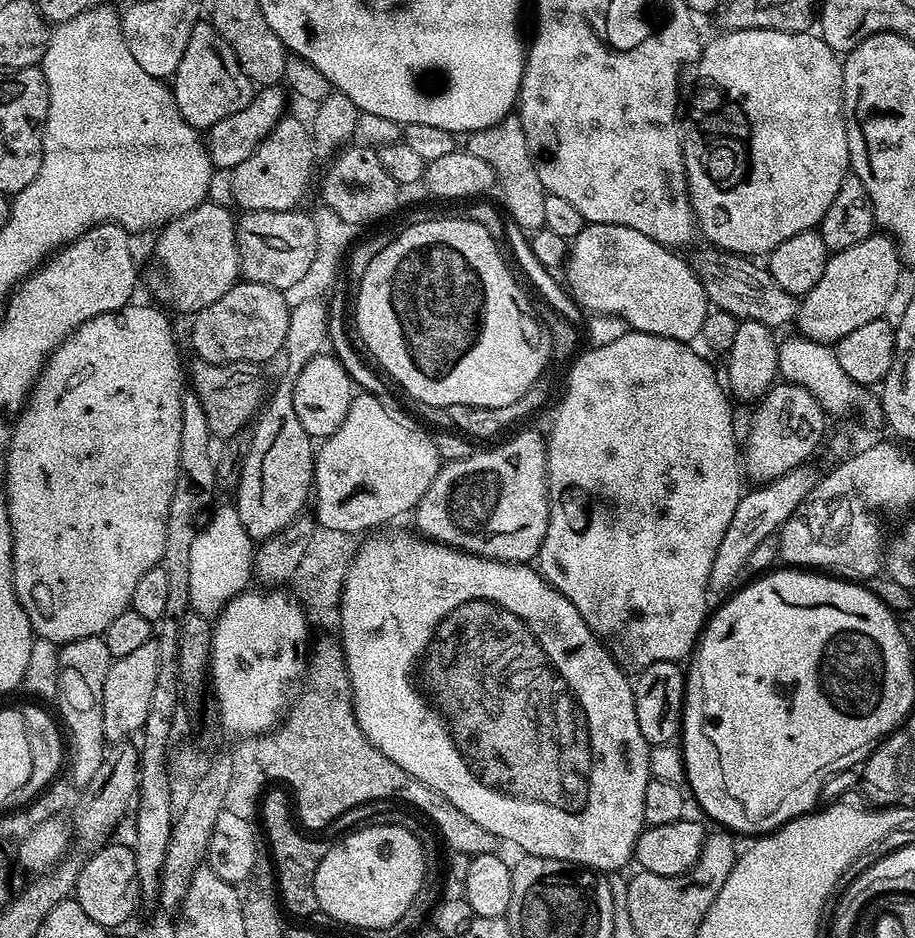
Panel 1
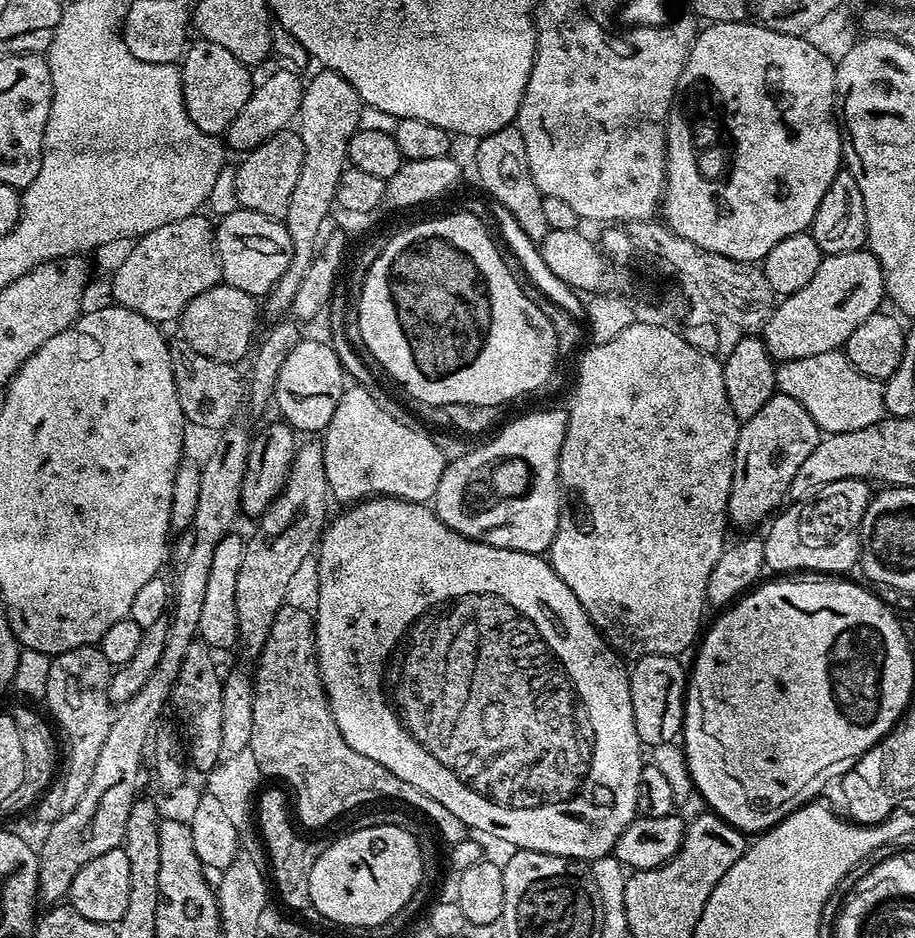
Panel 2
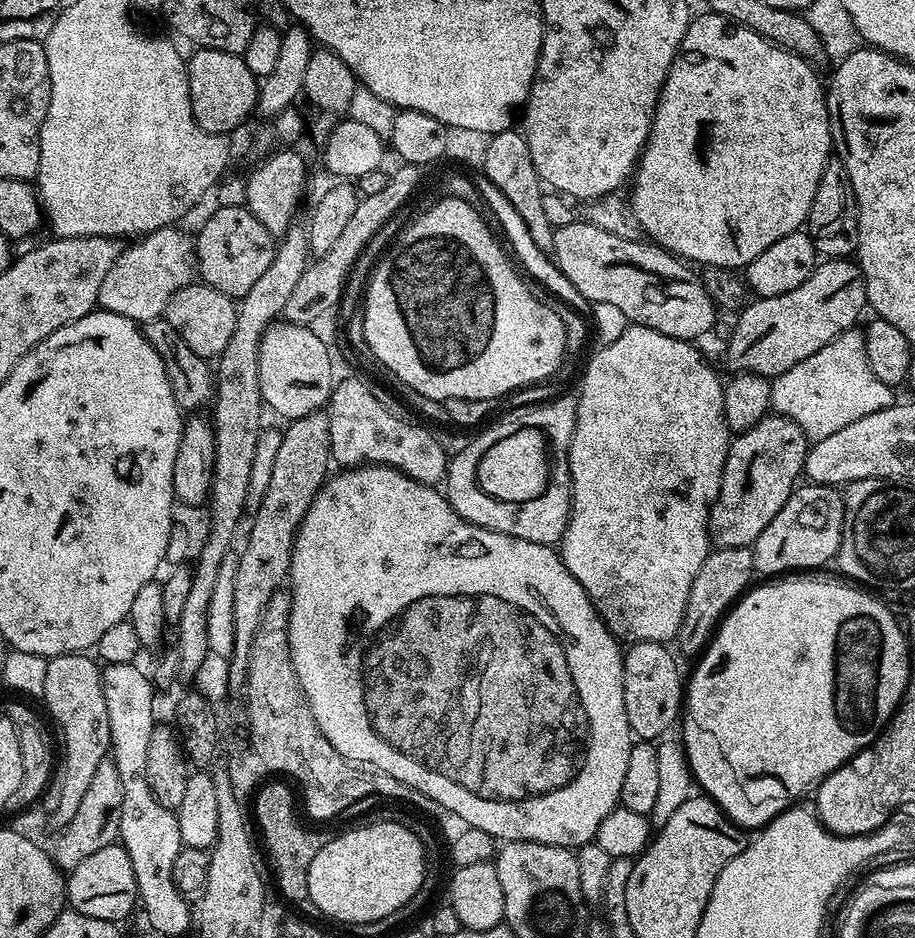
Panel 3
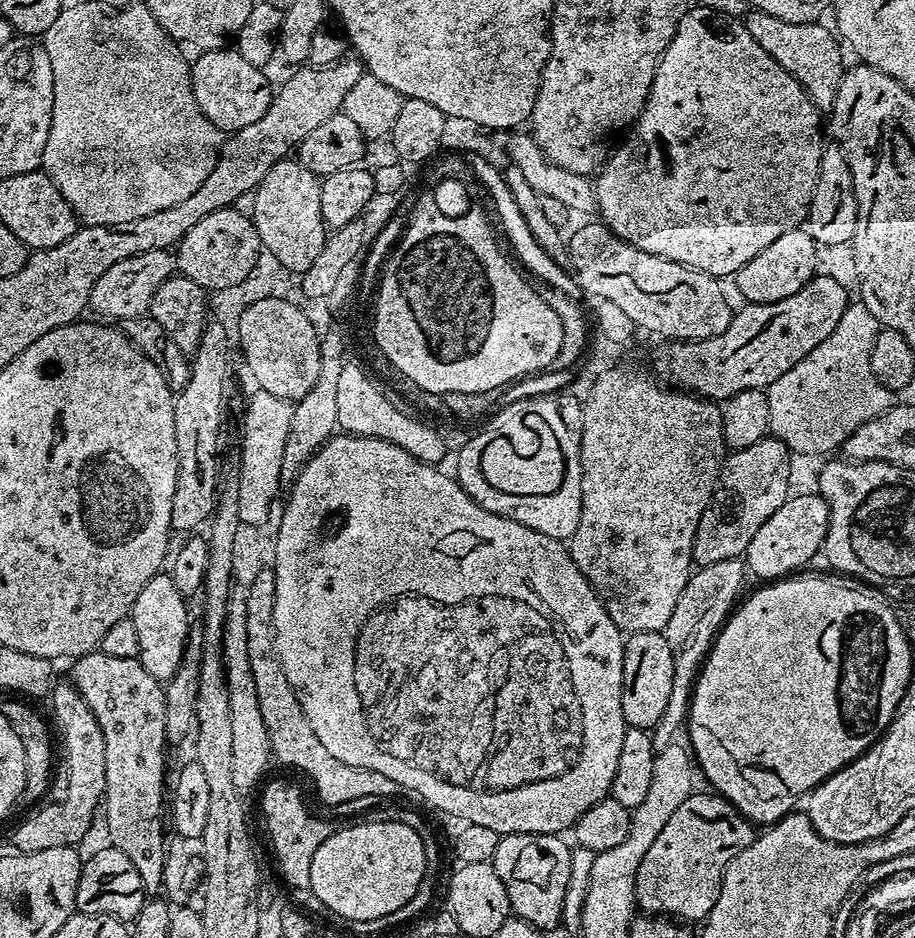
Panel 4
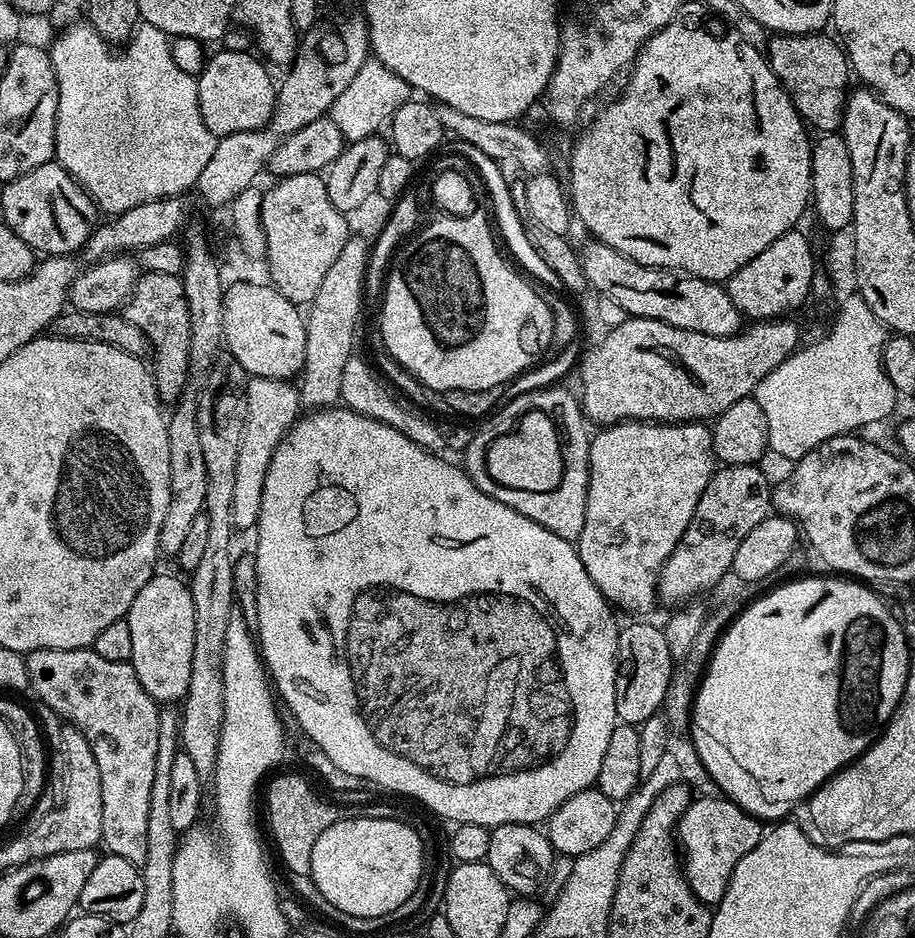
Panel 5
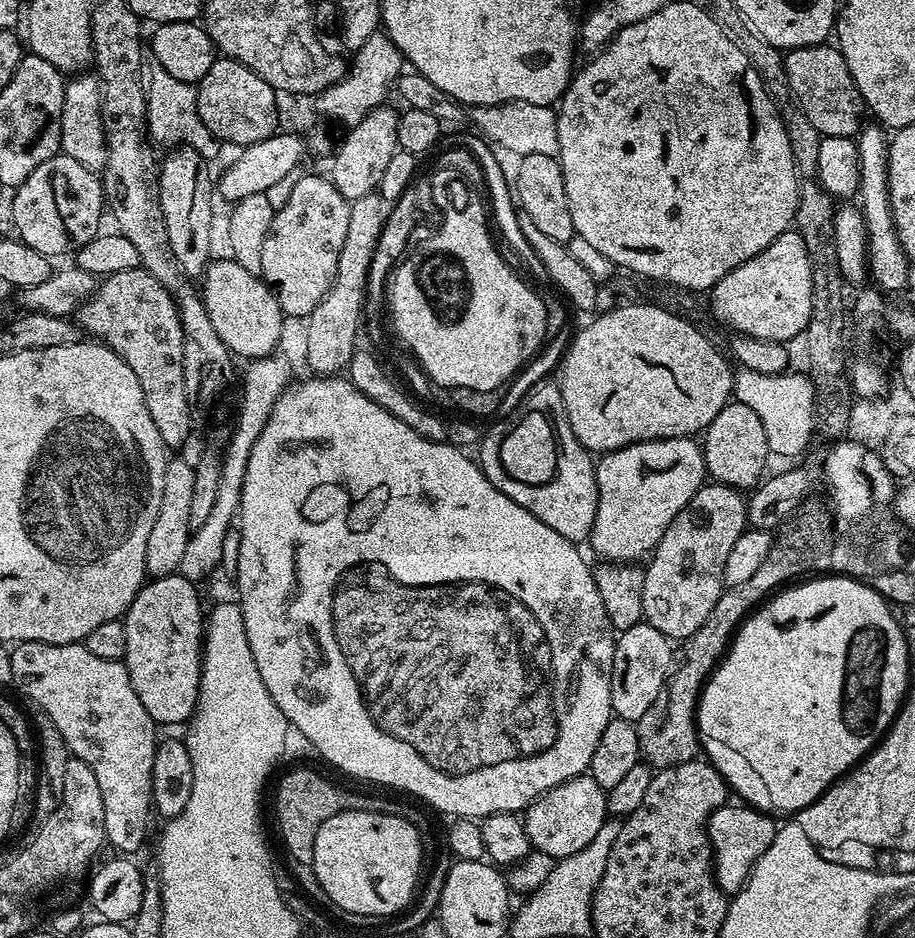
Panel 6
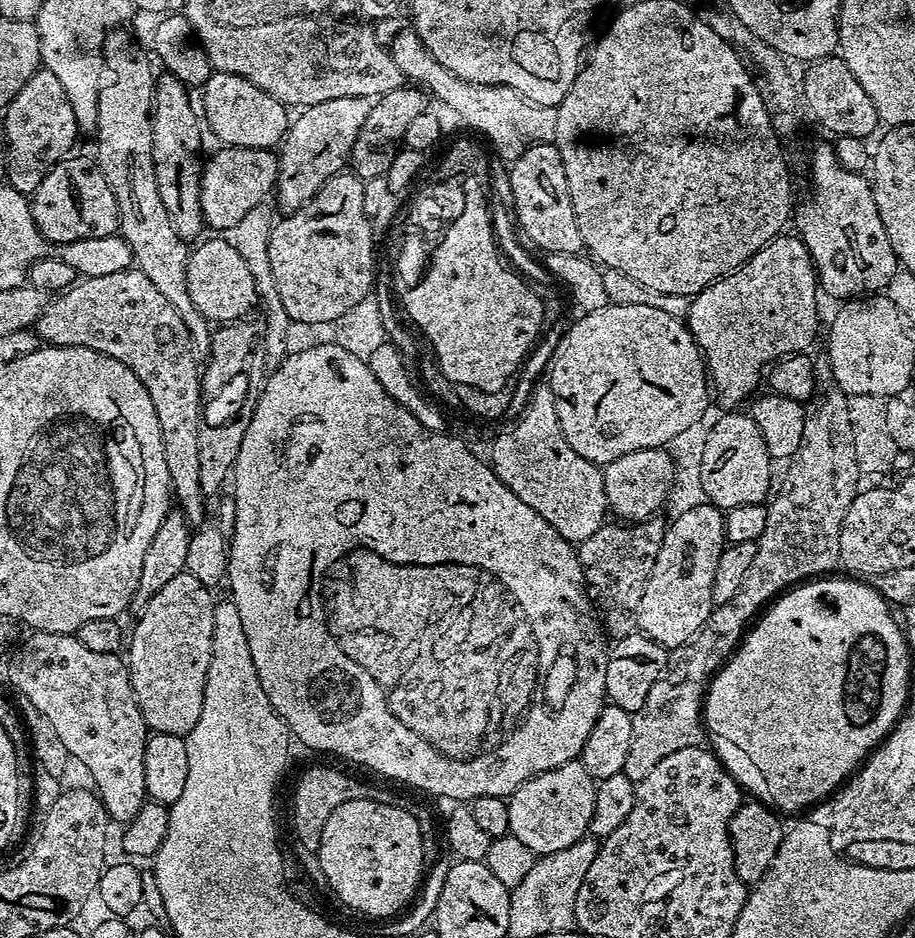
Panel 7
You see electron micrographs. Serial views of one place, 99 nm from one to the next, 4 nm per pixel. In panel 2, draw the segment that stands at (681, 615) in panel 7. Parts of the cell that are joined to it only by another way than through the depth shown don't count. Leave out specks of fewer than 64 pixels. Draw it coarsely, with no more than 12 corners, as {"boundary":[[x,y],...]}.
{"boundary":[[772,395],[740,424],[728,520],[785,503],[821,438],[800,402]]}

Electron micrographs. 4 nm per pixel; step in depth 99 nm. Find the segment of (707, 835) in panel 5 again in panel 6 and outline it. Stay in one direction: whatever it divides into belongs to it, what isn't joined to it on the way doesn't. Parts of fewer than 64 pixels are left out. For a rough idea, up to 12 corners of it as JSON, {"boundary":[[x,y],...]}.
{"boundary":[[744,802],[708,819],[716,884],[741,892],[777,821]]}

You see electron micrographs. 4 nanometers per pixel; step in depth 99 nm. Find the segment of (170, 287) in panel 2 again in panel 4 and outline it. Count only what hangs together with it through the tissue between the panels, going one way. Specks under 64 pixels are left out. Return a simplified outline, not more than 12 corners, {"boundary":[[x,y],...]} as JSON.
{"boundary":[[165,249],[114,262],[88,308],[108,322],[143,316],[174,272]]}

